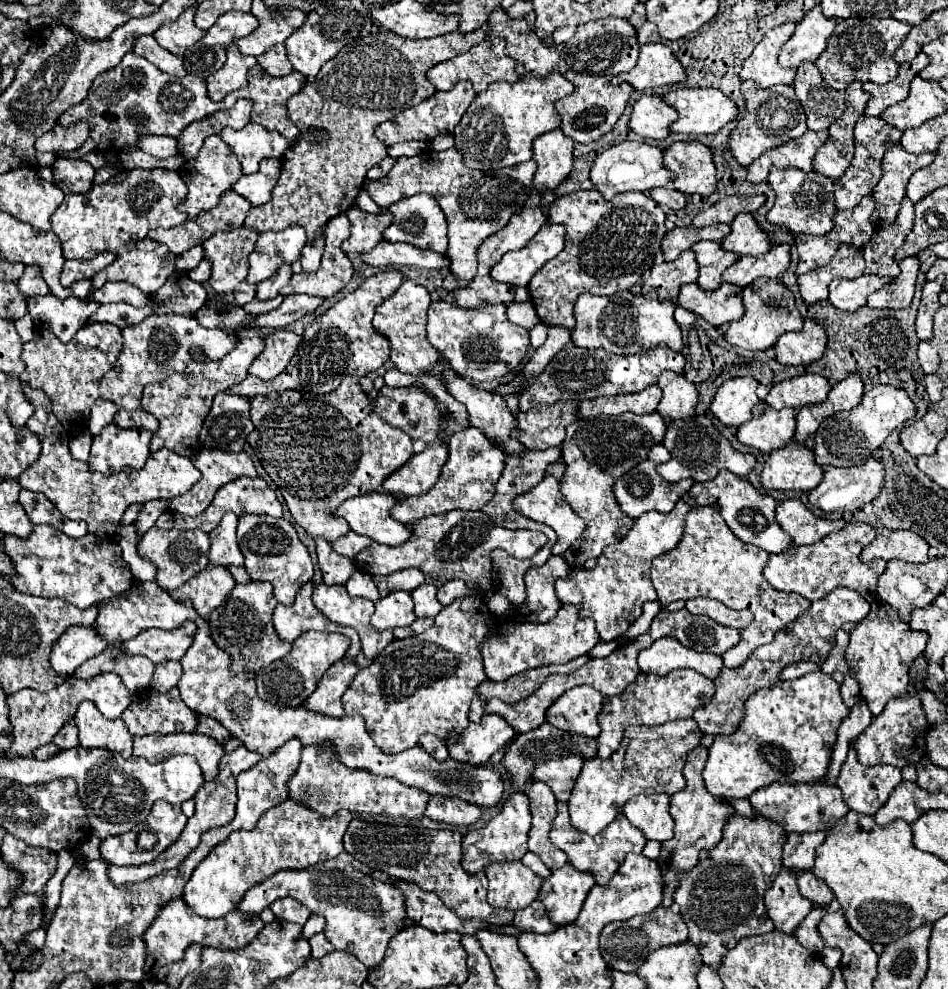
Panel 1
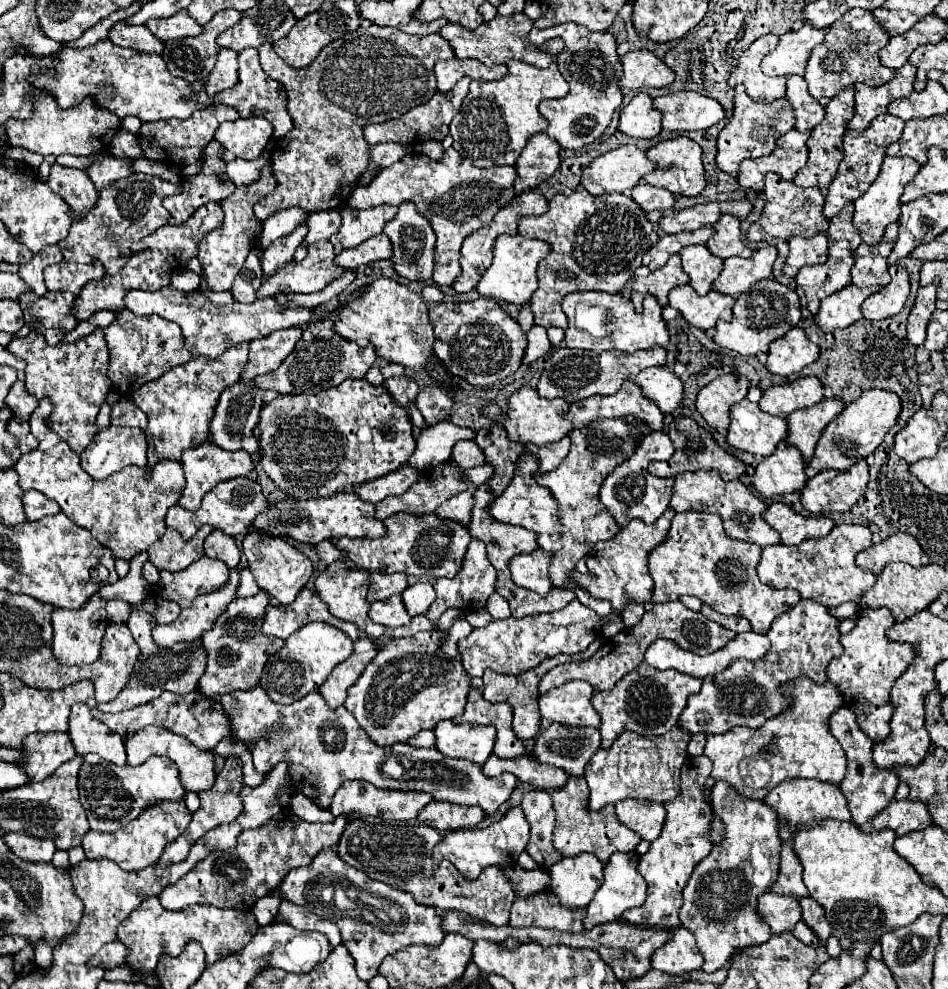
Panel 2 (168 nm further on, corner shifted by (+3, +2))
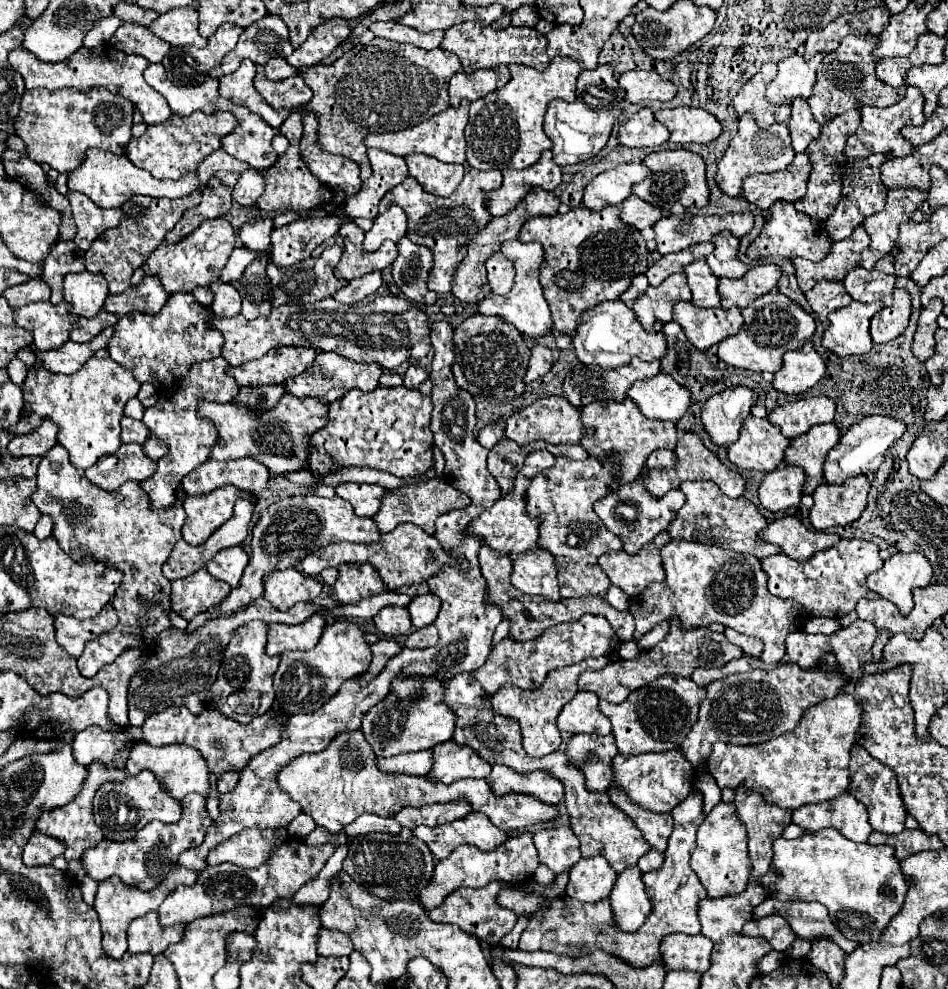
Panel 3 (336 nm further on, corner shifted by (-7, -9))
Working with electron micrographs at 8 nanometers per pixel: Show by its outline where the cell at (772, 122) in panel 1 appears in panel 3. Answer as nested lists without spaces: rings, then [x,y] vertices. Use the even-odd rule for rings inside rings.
[[[747,114],[747,116],[739,118],[739,130],[731,138],[731,144],[729,144],[727,152],[719,162],[715,182],[719,184],[723,194],[735,198],[735,196],[741,196],[741,192],[743,192],[741,190],[743,178],[747,178],[751,174],[781,172],[791,164],[793,156],[795,156],[795,152],[791,148],[791,140],[789,140],[789,128],[785,124],[773,124],[767,130],[761,130],[757,126],[757,122],[753,120],[753,116]]]

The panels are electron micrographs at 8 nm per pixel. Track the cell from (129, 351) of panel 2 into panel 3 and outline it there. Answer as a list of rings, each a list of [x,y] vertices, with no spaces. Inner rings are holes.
[[[177,292],[169,296],[165,308],[159,314],[129,312],[115,326],[109,340],[109,354],[123,368],[131,370],[135,378],[143,382],[155,382],[157,386],[173,384],[187,376],[195,362],[213,360],[221,354],[221,332],[205,328],[205,306],[201,306],[193,294]]]

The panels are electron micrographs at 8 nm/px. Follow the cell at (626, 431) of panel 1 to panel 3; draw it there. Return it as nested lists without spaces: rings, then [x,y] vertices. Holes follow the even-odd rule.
[[[557,458],[553,468],[537,474],[527,488],[527,516],[539,518],[539,548],[549,550],[555,556],[557,580],[563,598],[581,596],[603,596],[611,586],[605,572],[599,568],[597,558],[609,550],[621,550],[621,540],[601,524],[601,518],[593,512],[593,504],[617,490],[619,484],[613,480],[611,468],[599,464],[599,460],[587,458],[583,462],[573,462],[567,458]],[[579,522],[589,522],[593,526],[577,526]]]

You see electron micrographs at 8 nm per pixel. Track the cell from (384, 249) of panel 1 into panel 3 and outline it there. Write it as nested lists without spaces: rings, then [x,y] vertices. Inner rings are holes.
[[[345,222],[339,230],[343,238],[343,256],[333,270],[337,278],[343,280],[353,280],[363,276],[365,272],[375,272],[387,268],[395,258],[397,258],[397,244],[395,242],[385,242],[379,250],[375,252],[365,252],[363,250],[363,238],[361,238],[361,228],[355,222]]]

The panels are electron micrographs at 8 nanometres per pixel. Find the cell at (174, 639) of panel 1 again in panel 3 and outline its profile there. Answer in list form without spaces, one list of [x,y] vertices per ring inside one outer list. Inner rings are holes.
[[[305,494],[305,496],[291,496],[285,500],[279,500],[271,504],[267,510],[259,514],[259,520],[253,528],[253,554],[249,556],[249,564],[241,576],[239,588],[233,588],[231,594],[213,610],[197,614],[191,622],[187,632],[195,632],[201,624],[205,624],[211,618],[225,618],[237,612],[237,608],[247,606],[255,598],[259,598],[261,592],[261,580],[265,574],[273,570],[285,570],[289,566],[297,566],[299,560],[303,560],[307,554],[311,554],[315,548],[333,544],[333,542],[377,542],[379,540],[377,524],[373,524],[371,518],[359,518],[353,512],[353,506],[345,502],[343,498],[321,498],[317,494]]]

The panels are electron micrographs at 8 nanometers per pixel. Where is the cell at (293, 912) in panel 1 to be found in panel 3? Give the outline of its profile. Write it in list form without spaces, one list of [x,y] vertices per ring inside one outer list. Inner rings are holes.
[[[321,930],[319,932],[319,956],[349,956],[353,952],[353,942],[337,930]]]

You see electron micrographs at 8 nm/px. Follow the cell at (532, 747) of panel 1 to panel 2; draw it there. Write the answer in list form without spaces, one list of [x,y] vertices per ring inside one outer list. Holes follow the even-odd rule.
[[[551,723],[535,739],[531,757],[539,763],[549,763],[581,777],[587,761],[599,749],[599,741],[599,729]]]

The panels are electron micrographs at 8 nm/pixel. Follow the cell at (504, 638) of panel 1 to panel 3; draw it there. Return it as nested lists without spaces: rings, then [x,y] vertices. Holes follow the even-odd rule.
[[[585,614],[577,622],[567,622],[567,624],[549,628],[539,638],[529,642],[513,642],[511,638],[503,638],[495,646],[495,650],[491,650],[487,662],[473,672],[473,676],[489,694],[501,690],[505,684],[517,686],[521,690],[537,690],[545,682],[545,676],[551,670],[577,664],[583,658],[609,656],[613,654],[613,650],[617,650],[617,644],[619,644],[619,638],[613,632],[607,618]]]

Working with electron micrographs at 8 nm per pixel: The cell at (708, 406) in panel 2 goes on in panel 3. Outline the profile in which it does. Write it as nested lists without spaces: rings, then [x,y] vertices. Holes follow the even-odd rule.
[[[745,386],[727,388],[713,394],[701,410],[701,420],[705,432],[711,436],[713,444],[729,446],[739,438],[743,420],[749,416],[751,406],[757,402],[757,394]]]

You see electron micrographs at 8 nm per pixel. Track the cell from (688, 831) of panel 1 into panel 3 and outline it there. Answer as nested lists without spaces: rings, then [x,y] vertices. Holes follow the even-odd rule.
[[[689,794],[671,814],[675,820],[675,830],[669,838],[665,864],[659,870],[645,872],[641,876],[645,884],[645,892],[651,902],[651,914],[649,918],[645,918],[643,926],[637,932],[621,932],[615,926],[609,898],[593,904],[581,904],[579,900],[573,900],[569,896],[557,896],[545,912],[539,912],[529,920],[529,924],[521,934],[519,950],[527,950],[527,952],[547,950],[555,954],[565,954],[569,958],[577,958],[579,952],[587,954],[587,952],[603,950],[607,954],[617,956],[621,962],[633,968],[645,968],[661,960],[659,944],[663,936],[671,932],[699,934],[701,924],[697,918],[697,904],[703,898],[707,898],[707,894],[705,888],[701,886],[701,880],[697,880],[697,874],[691,870],[689,860],[691,860],[691,850],[695,848],[695,832],[705,818],[705,814],[701,812],[701,796]]]

